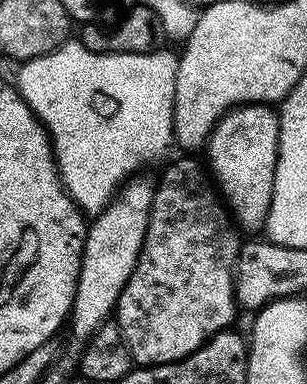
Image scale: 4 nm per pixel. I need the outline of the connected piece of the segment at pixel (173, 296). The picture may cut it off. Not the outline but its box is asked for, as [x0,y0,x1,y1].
[114,157,241,367]

